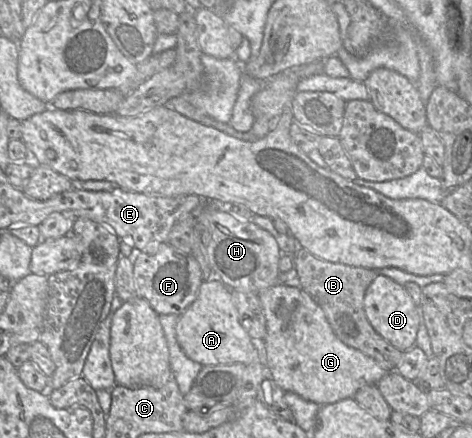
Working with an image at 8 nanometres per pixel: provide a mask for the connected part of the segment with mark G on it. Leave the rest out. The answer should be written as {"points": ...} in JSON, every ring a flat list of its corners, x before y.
{"points":[[278,282,262,290,259,297,266,318,265,364,269,378,285,392,294,392,319,405,333,404,353,398,360,388,377,384,388,373,371,357,343,343,334,333,322,308,302,288]]}

